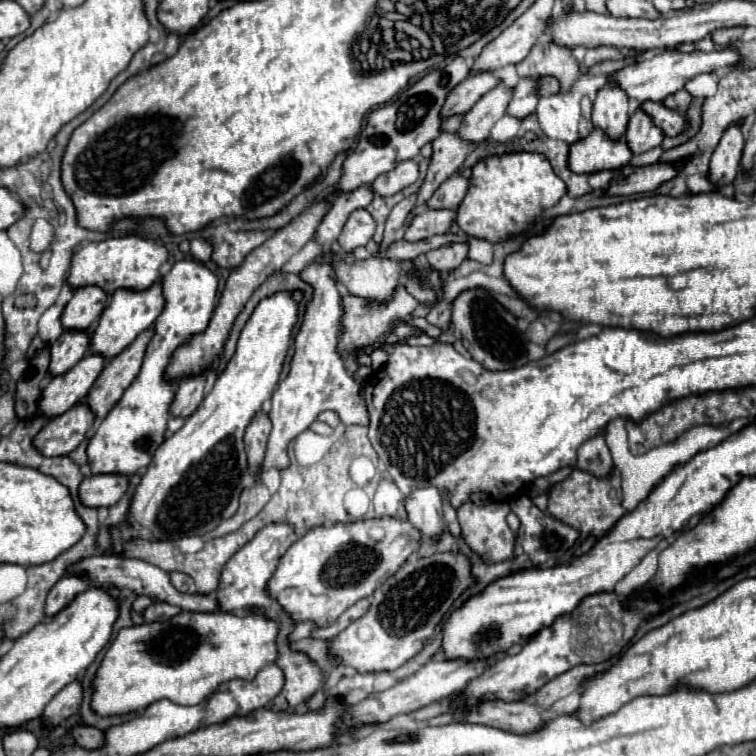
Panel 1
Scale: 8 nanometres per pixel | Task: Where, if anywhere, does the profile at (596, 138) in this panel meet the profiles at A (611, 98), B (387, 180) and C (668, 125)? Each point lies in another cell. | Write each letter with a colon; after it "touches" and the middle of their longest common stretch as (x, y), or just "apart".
A: touches (608, 133)
B: apart
C: apart

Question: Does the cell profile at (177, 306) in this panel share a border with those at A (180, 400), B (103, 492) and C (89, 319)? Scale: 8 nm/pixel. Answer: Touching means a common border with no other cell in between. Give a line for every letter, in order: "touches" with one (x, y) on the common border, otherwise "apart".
A: touches (172, 400)
B: touches (112, 473)
C: apart

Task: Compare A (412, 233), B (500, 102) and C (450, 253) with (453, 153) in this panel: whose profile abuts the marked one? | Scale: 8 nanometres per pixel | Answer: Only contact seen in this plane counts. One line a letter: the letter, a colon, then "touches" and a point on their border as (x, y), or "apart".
A: touches (415, 215)
B: touches (464, 140)
C: apart

